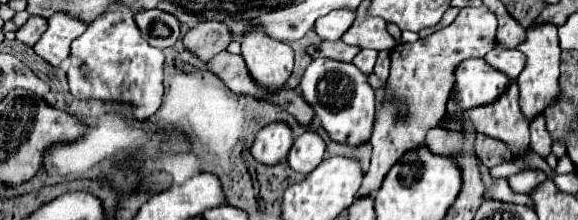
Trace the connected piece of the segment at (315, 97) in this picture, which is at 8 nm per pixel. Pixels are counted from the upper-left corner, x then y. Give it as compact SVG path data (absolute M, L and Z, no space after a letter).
M315 58L307 66L299 88L303 92L303 98L311 104L315 116L321 120L323 128L331 134L333 140L349 144L361 144L369 140L375 120L375 98L367 76L361 74L355 64L341 64L339 60Z

